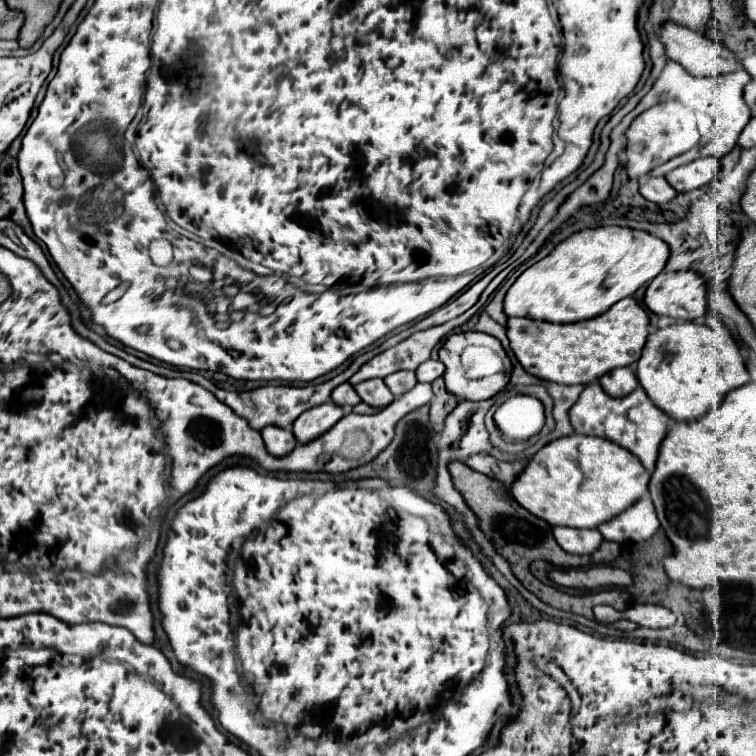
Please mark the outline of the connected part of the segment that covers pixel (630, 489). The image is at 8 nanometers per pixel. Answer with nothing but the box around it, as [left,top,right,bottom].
[511,434,651,528]

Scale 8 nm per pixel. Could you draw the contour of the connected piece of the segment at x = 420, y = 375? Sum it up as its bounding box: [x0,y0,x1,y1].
[415,360,443,382]

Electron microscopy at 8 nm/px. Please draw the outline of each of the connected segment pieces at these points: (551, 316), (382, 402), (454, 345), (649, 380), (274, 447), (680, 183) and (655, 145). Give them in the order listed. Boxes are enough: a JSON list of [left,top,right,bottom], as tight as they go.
[[503,226,669,324],[355,378,393,406],[439,332,511,400],[637,322,749,420],[261,426,297,456],[665,158,721,192],[627,102,699,180]]

